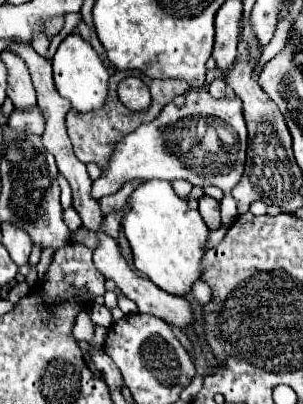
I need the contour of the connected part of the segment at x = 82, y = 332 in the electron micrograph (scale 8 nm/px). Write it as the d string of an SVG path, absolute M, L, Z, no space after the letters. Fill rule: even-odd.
M81 311L77 315L77 321L75 321L75 327L73 327L73 339L85 339L85 341L91 341L91 319L87 315L87 311Z

